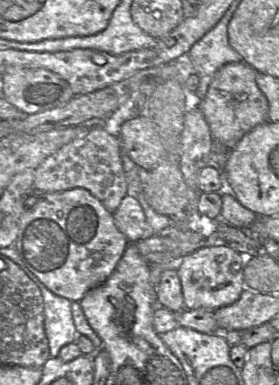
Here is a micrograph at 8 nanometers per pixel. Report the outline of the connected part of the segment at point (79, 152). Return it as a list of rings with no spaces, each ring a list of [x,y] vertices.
[[[96,126],[83,138],[77,138],[48,156],[36,169],[34,189],[53,193],[83,188],[91,192],[110,212],[114,213],[128,194],[121,159],[119,138],[111,126]]]

